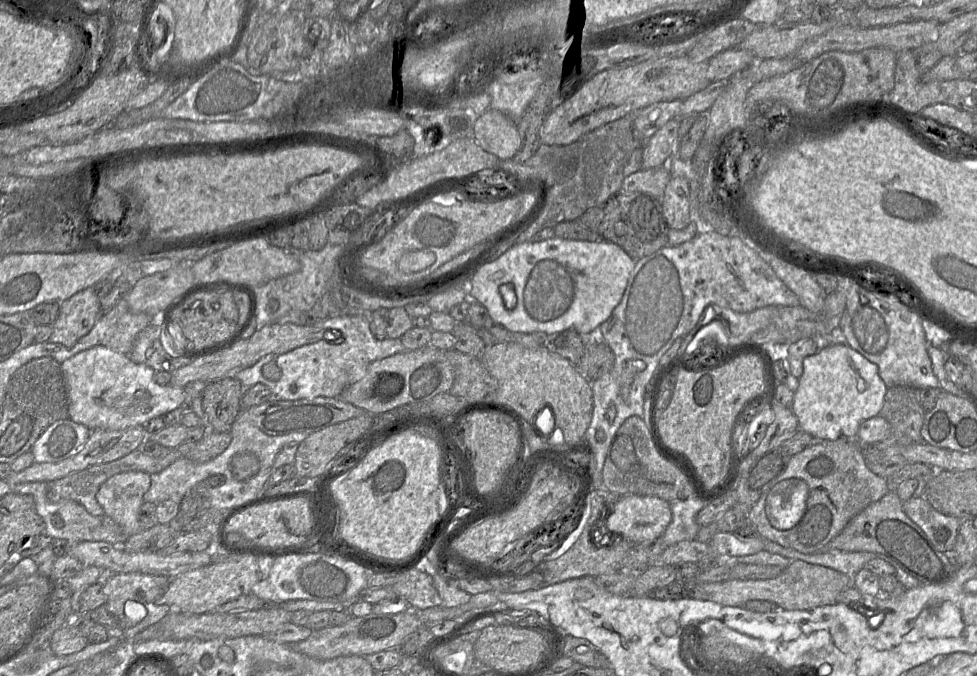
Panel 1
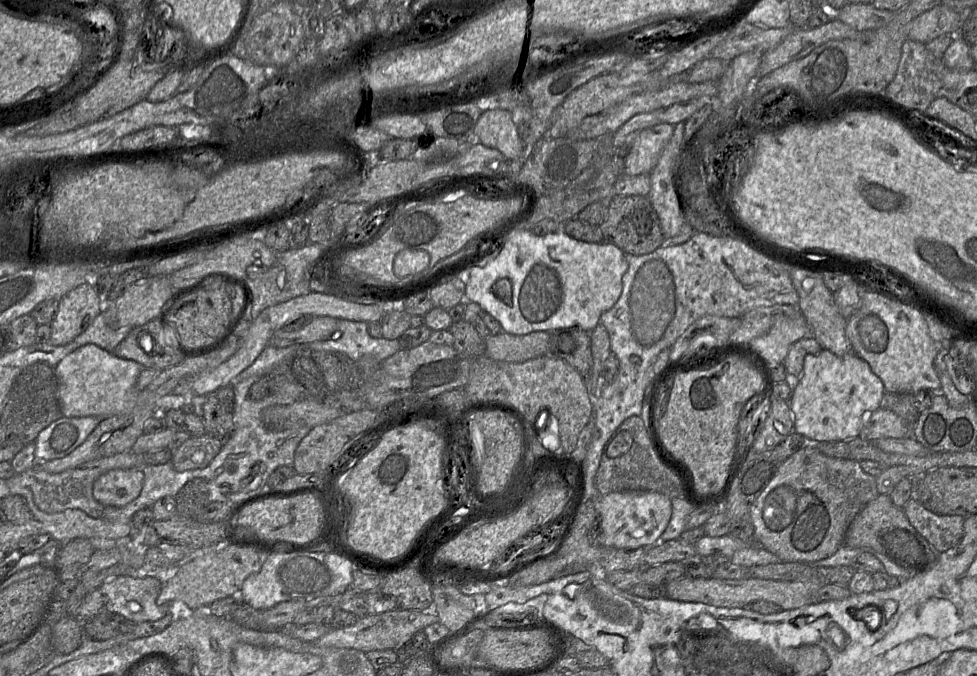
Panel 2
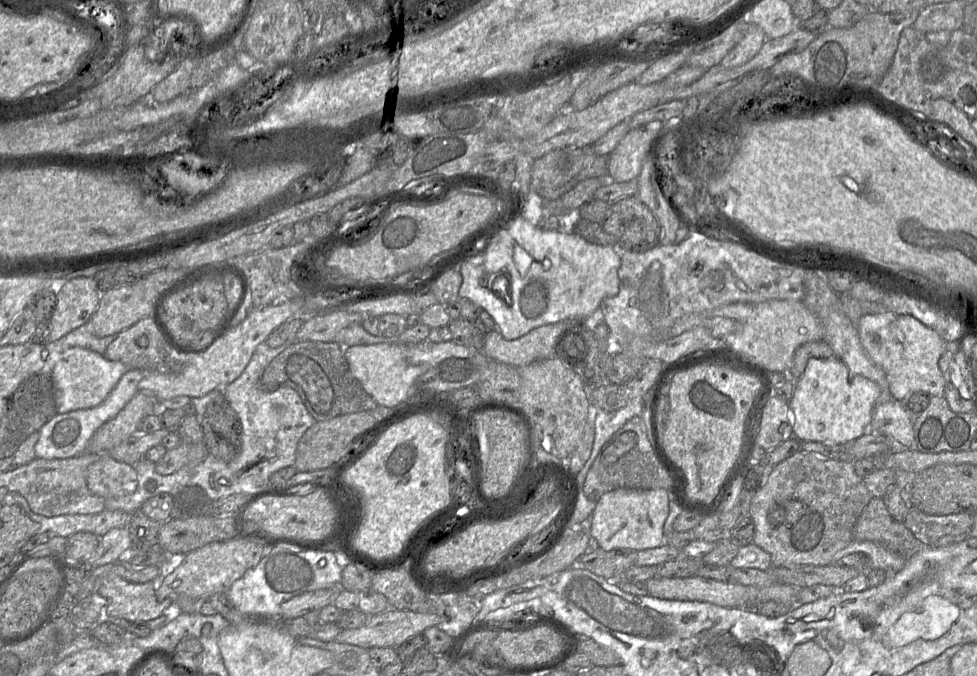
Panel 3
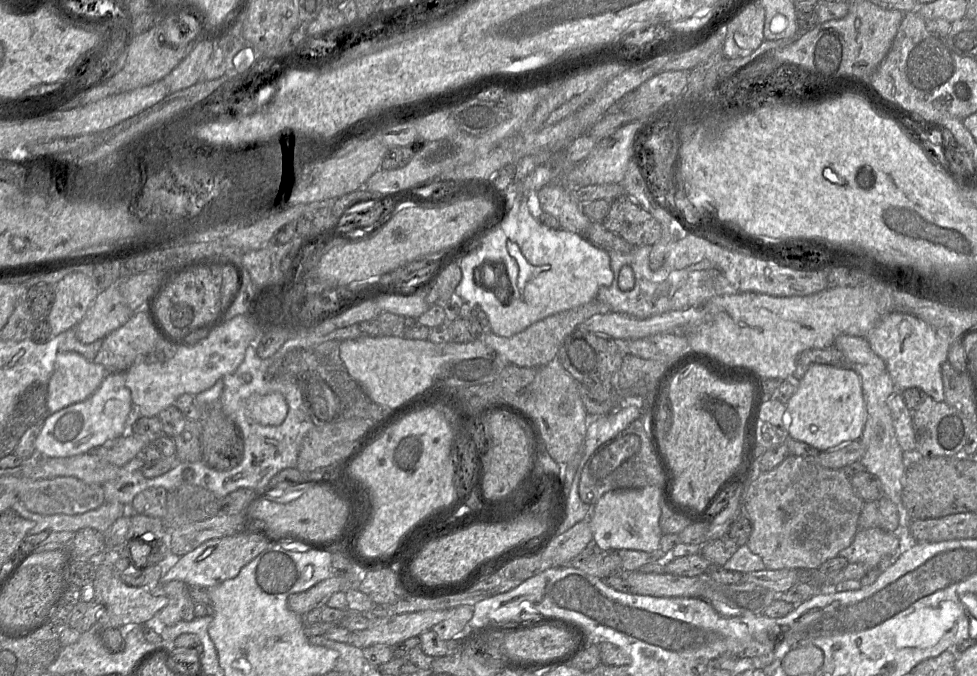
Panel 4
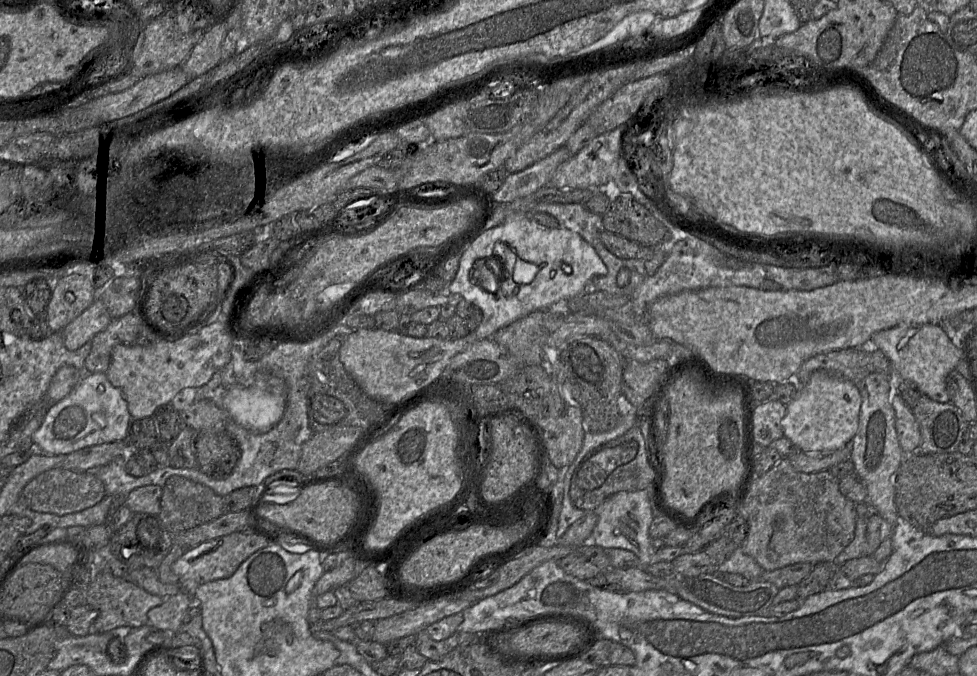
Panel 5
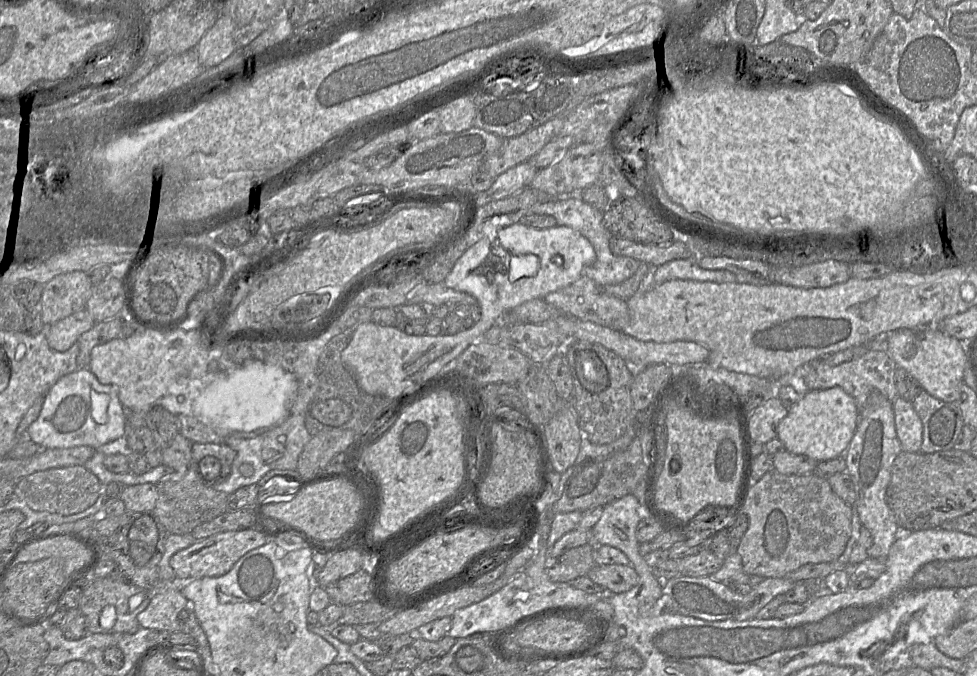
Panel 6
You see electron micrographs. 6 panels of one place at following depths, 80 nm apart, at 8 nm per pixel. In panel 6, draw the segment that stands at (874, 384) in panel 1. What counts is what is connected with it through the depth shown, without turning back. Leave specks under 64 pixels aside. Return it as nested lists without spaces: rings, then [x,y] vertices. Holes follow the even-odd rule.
[[[841,387],[809,390],[788,410],[778,425],[779,438],[785,449],[805,455],[818,462],[844,455],[859,423],[859,412],[854,398]]]

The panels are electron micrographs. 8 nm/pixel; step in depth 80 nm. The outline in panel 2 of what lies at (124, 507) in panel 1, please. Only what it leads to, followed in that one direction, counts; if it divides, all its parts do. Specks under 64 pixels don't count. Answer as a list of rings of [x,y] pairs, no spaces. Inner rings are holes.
[[[142,468],[114,469],[95,480],[93,496],[104,506],[122,507],[139,496],[143,484]]]

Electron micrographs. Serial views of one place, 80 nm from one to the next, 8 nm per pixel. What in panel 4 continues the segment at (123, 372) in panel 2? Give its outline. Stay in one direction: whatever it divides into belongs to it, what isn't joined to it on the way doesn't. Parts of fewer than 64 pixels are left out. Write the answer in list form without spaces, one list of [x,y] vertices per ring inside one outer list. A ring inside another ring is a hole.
[[[76,352],[59,353],[48,384],[48,410],[53,414],[89,398],[108,374],[100,364]]]

